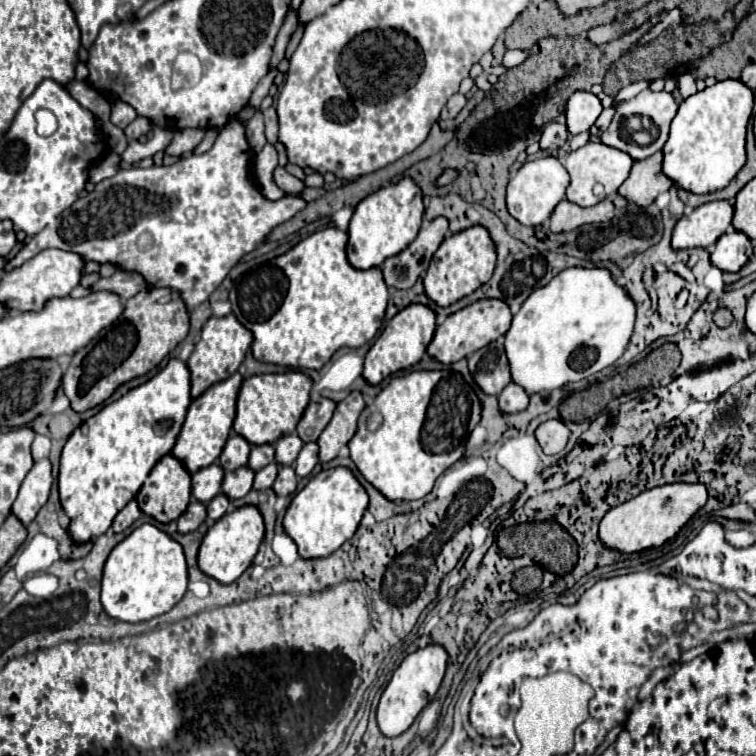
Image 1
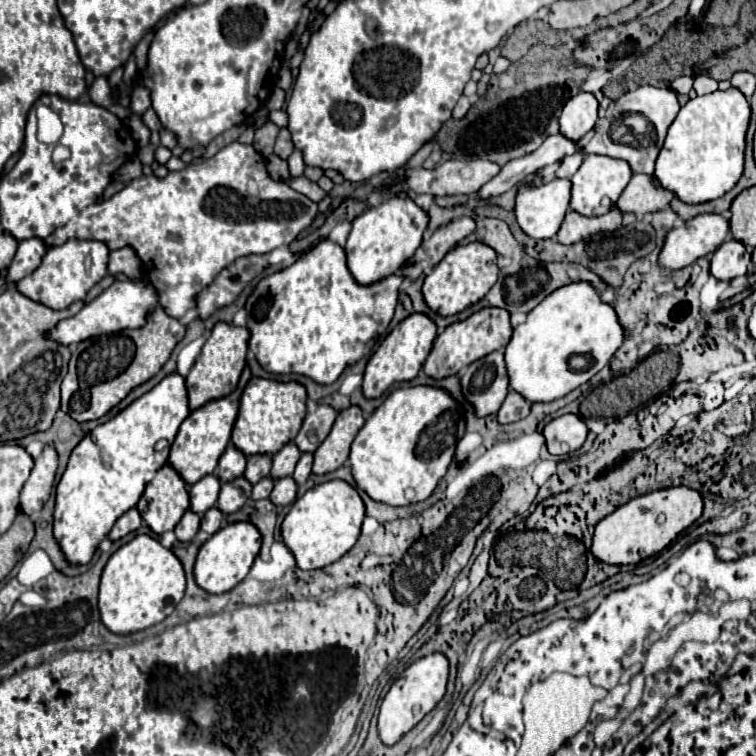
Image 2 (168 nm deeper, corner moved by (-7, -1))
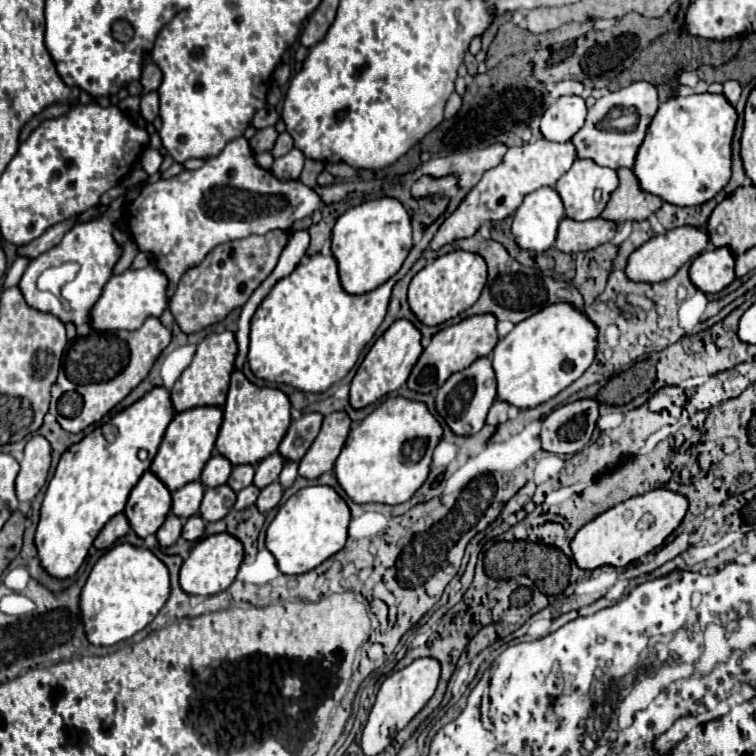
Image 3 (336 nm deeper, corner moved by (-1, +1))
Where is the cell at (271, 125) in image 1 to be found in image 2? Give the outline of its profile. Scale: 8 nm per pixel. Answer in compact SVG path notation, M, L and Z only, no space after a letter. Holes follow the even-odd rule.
M280 128L278 138L276 138L274 152L276 152L280 158L286 160L286 158L292 154L292 150L294 150L294 144L292 144L292 140L290 140L290 132L288 132L286 128Z

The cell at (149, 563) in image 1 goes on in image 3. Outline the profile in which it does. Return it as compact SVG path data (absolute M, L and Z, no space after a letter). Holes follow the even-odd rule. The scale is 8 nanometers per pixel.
M130 544L110 548L92 568L82 592L80 612L84 632L94 646L112 646L122 642L152 622L170 594L168 568L150 552Z

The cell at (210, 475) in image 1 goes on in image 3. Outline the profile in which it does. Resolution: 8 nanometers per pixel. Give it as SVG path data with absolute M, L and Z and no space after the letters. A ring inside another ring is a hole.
M190 482L180 490L172 492L172 514L178 516L182 522L194 516L200 508L204 496L204 488L200 482Z

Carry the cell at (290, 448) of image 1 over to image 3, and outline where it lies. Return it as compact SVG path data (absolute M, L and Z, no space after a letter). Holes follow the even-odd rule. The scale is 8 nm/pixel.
M276 452L276 454L270 454L268 458L264 458L262 462L256 464L256 474L254 474L254 486L256 488L266 488L268 484L276 482L278 476L280 476L280 470L284 466L284 458Z

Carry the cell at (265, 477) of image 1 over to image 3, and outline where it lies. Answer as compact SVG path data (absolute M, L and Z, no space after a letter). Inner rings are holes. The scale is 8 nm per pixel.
M246 486L244 490L240 490L240 492L238 492L238 496L236 496L236 504L234 504L234 508L236 508L236 510L244 510L244 508L248 508L248 506L252 506L252 504L256 502L256 498L258 498L258 494L260 494L260 490L258 490L256 486Z

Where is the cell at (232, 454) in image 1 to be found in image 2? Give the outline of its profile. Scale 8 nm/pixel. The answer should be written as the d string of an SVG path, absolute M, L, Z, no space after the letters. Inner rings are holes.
M230 444L224 454L220 456L220 464L218 464L218 478L222 482L234 480L238 476L242 476L246 470L246 454L242 450L238 450L234 444Z

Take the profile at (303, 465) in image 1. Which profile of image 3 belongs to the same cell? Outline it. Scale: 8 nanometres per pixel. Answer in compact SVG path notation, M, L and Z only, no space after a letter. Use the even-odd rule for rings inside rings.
M286 462L280 476L278 476L278 482L280 482L282 488L290 488L294 484L296 476L298 476L298 464L296 462Z

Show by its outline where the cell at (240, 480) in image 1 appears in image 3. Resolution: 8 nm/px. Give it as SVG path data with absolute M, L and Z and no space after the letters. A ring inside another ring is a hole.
M222 484L218 488L208 488L204 492L198 514L200 514L200 518L204 522L216 522L216 520L224 518L230 512L234 502L236 502L236 494L234 494L234 490L230 486Z

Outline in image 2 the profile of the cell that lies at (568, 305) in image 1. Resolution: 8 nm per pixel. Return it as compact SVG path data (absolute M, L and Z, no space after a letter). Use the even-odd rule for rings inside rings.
M570 282L544 298L526 322L514 328L504 356L510 376L510 388L528 402L552 402L598 374L626 340L626 330L612 304L602 302L590 282Z

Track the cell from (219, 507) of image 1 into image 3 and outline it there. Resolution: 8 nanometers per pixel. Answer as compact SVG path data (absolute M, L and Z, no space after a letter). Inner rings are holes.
M190 516L190 518L184 522L182 538L194 542L194 540L198 540L202 534L204 534L204 520L202 520L200 516Z

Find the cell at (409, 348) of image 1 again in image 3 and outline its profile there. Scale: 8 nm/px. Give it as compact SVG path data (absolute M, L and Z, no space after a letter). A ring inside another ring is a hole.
M396 320L370 348L370 352L366 354L366 358L362 360L356 376L352 378L350 384L350 406L354 410L366 408L368 404L378 402L382 396L398 390L410 376L416 360L422 354L422 346L420 346L420 332L414 328L412 322L408 320Z

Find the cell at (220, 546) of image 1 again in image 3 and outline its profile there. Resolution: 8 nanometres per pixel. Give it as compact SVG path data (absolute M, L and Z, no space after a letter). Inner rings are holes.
M230 534L208 536L208 538L200 540L192 548L190 556L184 560L184 564L180 568L180 586L190 596L214 596L218 592L226 590L234 582L242 560L244 560L244 548L234 536L230 536Z

